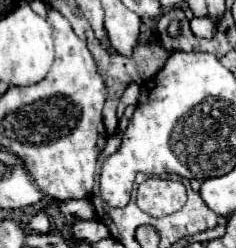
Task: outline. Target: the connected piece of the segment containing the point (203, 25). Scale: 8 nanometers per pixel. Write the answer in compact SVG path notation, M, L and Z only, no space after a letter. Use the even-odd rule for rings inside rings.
M200 17L200 19L192 19L190 21L190 29L196 37L204 37L204 39L210 39L216 31L216 23L210 19L210 17Z

